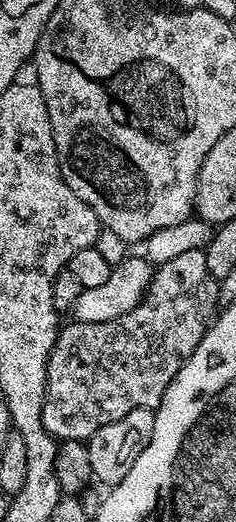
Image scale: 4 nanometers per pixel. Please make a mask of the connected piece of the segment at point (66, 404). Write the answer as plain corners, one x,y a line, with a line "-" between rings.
205,249
184,252
181,256
175,256
172,260
168,260
163,266
157,267
151,273
146,295
142,297
140,304
136,304
136,308
132,308
132,312
124,312
124,316
116,316
116,320
108,320
107,322
79,322
74,320
71,321
71,326
63,325
59,329
58,339
52,348
52,356
48,360
46,395
44,396
44,408
42,409
42,423
48,433
53,435
56,440
89,440
95,432
100,428
104,428
104,424
112,424
112,420
120,420
120,416
128,416
128,412
132,412
136,408
157,408
162,402
168,384
172,384
172,380
178,375
182,365
192,356
192,352
196,352
200,340
206,334
207,326
215,317
220,306
219,285
219,279
214,278
212,272
208,272

